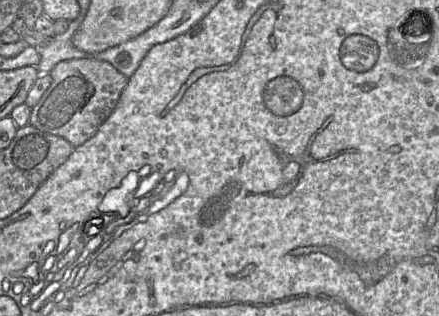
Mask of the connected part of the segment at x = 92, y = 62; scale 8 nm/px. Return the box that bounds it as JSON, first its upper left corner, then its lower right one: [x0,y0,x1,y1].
[29,59,128,148]

